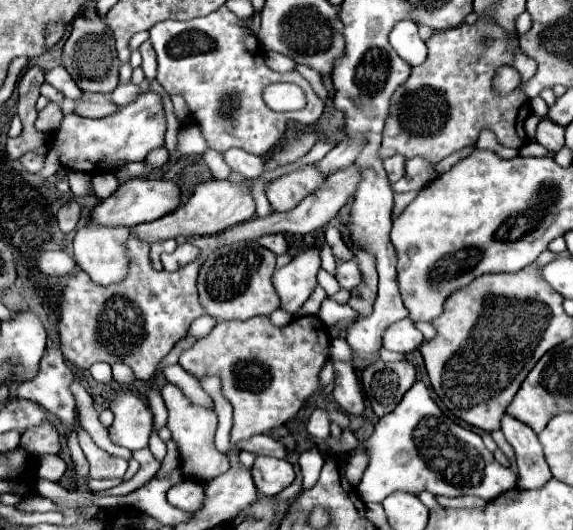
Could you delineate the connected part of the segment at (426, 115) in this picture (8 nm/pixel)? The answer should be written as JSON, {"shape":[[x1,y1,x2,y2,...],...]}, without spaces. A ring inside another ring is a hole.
{"shape":[[480,17,474,25,462,23,450,31,434,33,426,41,426,47,426,61,412,67,408,81,392,95,378,157,404,155,406,159,424,157,438,163,450,153,476,143,476,123,478,133,482,129,492,129,502,145,520,149,526,143,524,121,530,115,530,103,524,97,522,85,536,75,536,61,516,45,514,33],[486,37,492,37,490,47,482,45],[500,65,512,65,520,73,520,85,508,95,496,93,492,85]]}

